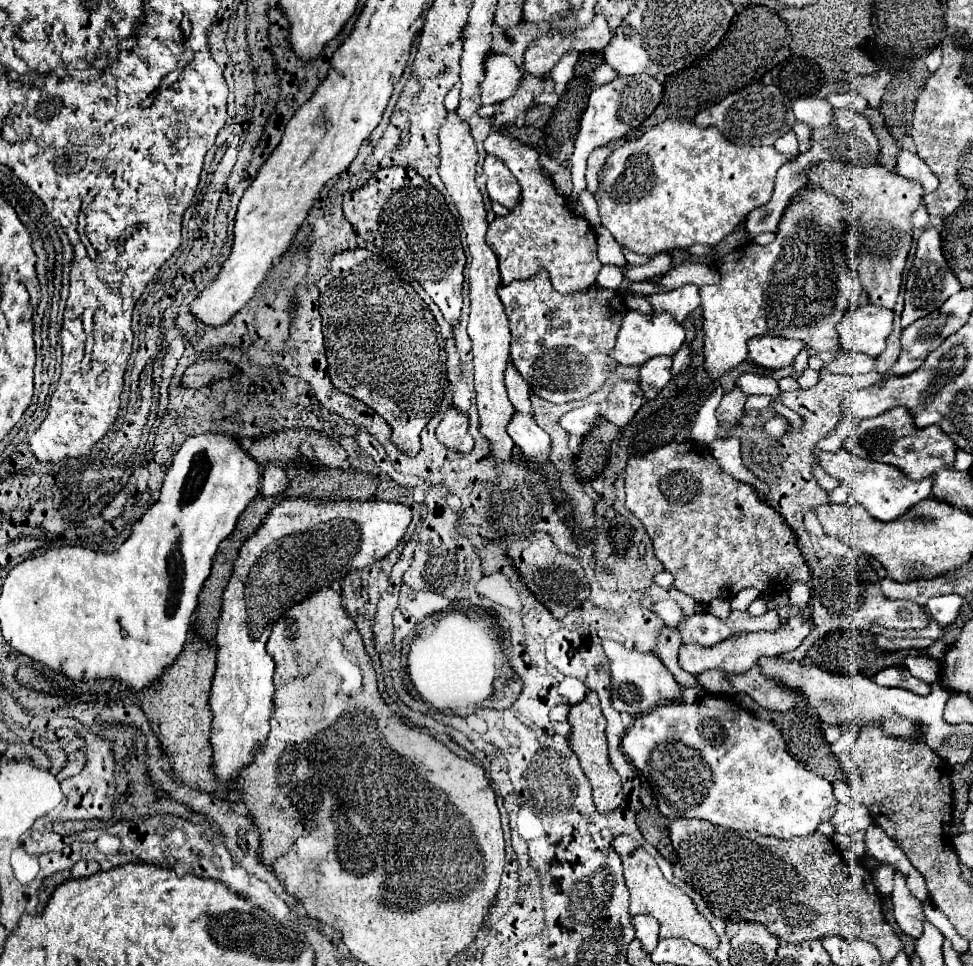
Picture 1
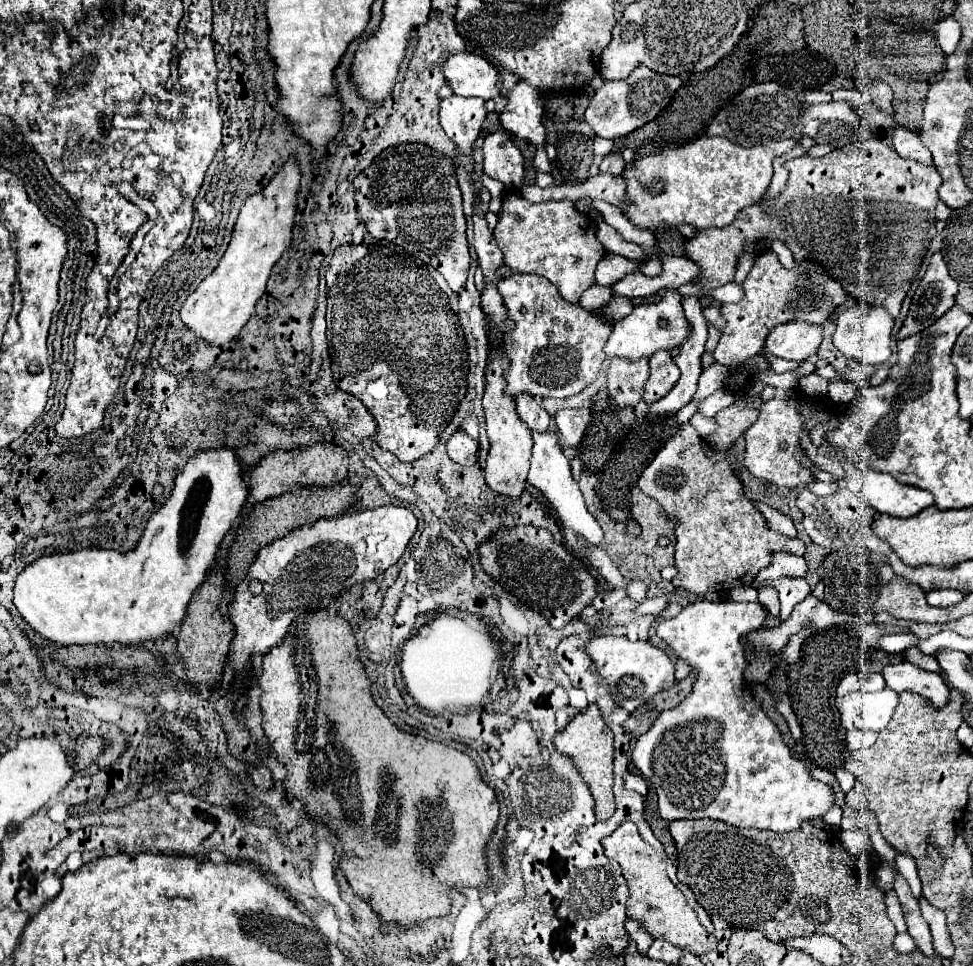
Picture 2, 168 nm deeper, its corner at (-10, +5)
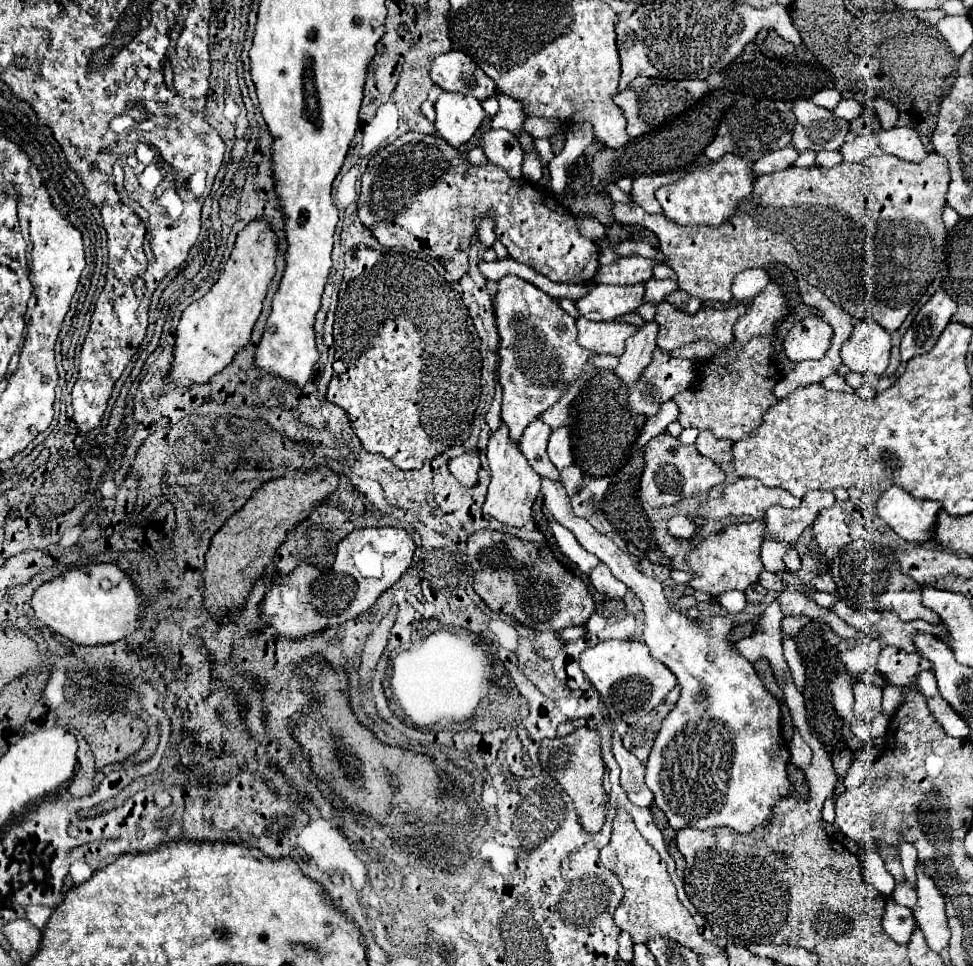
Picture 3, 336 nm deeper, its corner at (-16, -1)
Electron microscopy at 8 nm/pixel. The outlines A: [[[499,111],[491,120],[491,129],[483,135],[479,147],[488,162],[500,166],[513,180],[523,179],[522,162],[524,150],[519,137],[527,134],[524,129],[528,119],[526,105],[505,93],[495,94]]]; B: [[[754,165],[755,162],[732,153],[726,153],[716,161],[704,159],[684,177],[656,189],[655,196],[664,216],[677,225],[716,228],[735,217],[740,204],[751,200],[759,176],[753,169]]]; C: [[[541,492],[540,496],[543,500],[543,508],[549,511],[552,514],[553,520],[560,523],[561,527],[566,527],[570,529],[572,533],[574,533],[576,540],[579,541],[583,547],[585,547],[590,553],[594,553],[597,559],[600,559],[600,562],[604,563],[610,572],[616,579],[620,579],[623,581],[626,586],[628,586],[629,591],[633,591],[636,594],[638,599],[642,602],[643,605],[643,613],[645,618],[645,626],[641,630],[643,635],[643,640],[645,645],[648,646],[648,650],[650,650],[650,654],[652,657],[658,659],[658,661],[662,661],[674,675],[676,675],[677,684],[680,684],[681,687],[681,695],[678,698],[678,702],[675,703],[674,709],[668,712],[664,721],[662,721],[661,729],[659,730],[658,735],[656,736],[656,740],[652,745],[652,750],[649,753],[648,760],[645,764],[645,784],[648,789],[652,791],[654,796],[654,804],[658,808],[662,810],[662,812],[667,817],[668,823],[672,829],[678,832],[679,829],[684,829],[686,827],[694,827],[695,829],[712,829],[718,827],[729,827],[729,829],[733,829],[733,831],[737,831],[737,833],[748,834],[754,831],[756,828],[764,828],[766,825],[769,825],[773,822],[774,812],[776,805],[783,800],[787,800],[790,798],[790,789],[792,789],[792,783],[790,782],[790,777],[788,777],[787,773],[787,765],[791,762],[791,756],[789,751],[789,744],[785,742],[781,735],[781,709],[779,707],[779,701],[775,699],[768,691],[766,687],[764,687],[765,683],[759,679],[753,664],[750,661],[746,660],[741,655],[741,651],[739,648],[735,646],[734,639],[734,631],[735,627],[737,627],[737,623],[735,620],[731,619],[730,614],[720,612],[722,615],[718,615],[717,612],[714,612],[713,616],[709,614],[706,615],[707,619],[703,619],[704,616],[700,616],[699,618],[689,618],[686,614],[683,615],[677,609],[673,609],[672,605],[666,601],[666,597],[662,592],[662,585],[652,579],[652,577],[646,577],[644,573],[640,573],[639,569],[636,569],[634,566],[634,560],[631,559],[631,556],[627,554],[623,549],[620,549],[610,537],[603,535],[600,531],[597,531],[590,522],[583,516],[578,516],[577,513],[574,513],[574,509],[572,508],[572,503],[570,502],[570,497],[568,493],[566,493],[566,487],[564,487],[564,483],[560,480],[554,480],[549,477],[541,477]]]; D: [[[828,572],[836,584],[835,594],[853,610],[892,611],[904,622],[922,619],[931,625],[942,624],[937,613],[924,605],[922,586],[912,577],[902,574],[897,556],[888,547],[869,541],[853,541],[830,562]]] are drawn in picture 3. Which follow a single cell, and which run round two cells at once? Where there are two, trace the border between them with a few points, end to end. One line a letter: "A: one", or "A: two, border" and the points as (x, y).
A: two, border (492, 128), (507, 129), (518, 138)
B: one
C: one
D: one

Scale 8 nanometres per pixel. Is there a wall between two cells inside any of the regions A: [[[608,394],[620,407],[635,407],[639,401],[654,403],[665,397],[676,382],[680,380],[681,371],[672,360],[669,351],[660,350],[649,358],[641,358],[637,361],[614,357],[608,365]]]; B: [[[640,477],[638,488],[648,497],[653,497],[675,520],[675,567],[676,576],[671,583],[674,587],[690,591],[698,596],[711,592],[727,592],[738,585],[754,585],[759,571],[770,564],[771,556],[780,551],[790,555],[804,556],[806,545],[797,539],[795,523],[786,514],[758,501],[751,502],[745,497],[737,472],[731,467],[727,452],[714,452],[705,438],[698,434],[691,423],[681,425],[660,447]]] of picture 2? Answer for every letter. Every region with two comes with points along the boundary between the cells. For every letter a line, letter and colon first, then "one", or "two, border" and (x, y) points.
A: two, border (649, 358), (648, 376), (643, 386), (641, 399)
B: two, border (755, 503), (755, 507), (770, 528), (788, 537), (796, 538)

